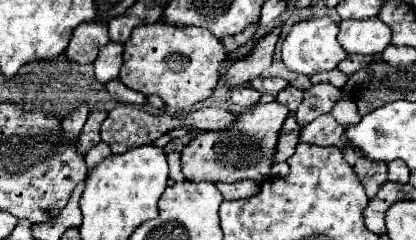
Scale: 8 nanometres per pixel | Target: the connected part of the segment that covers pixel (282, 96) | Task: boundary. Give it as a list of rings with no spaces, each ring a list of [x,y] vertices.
[[[289,85],[287,89],[283,89],[277,97],[275,97],[281,105],[285,105],[289,109],[289,113],[295,113],[297,107],[301,105],[301,99],[303,99],[303,91],[299,91],[297,87]]]

